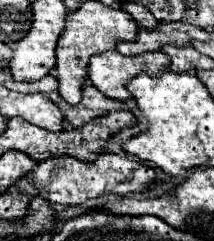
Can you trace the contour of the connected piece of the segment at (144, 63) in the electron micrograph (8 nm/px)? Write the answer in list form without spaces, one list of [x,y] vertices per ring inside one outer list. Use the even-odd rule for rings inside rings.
[[[106,51],[92,55],[88,61],[88,79],[92,85],[110,99],[126,101],[130,97],[126,83],[140,71],[156,75],[168,69],[170,59],[162,51],[146,51],[144,55],[120,55],[118,51]]]

